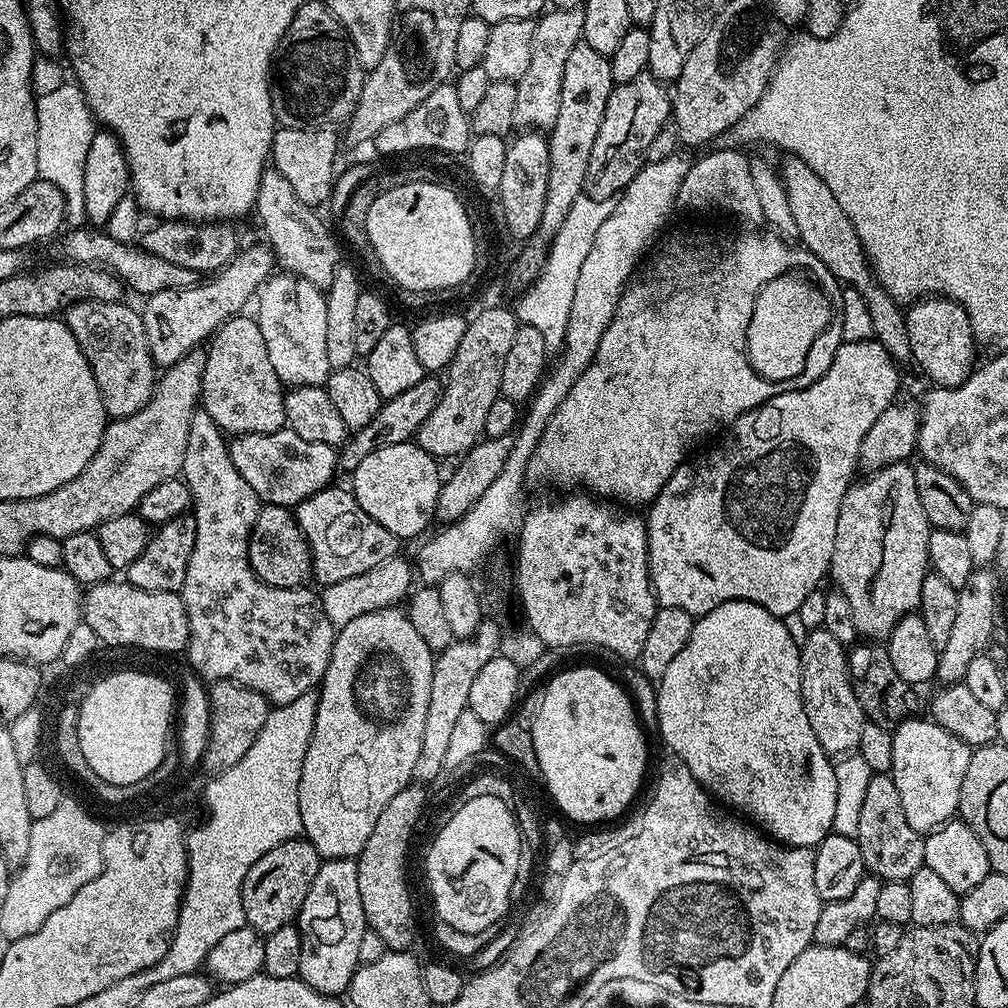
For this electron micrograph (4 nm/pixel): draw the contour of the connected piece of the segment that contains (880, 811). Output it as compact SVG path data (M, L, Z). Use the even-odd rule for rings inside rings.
M873 774L870 778L870 786L866 786L866 798L862 802L862 814L858 818L858 834L854 839L862 850L865 869L881 882L907 882L924 867L924 836L906 822L906 810L902 810L902 798L898 798L898 786L894 786L891 775Z

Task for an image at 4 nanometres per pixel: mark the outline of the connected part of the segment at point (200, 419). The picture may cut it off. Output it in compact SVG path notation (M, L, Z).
M203 406L197 407L190 418L190 434L186 434L186 458L182 469L182 479L192 494L190 514L196 520L194 554L190 554L190 562L186 566L186 582L180 587L179 591L188 615L188 646L186 649L188 660L186 660L186 664L205 681L233 680L236 684L246 686L267 698L269 705L275 706L294 702L294 698L313 691L323 680L338 629L332 625L330 618L326 618L326 610L322 606L319 595L315 591L312 593L311 587L279 588L278 586L270 586L266 582L262 582L258 578L258 574L254 574L254 570L248 561L248 539L252 533L254 522L260 513L262 502L258 498L258 494L254 494L254 490L250 490L246 478L242 478L242 474L238 474L238 469L234 467L234 462L230 458L228 445L229 441L226 439L225 433L221 432L220 427L214 422L214 418L210 418L210 414Z

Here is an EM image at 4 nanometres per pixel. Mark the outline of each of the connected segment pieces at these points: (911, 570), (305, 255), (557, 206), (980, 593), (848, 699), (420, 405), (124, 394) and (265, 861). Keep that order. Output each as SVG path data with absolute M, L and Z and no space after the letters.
M911 463L891 464L865 475L864 481L853 483L842 498L838 514L838 530L834 534L834 554L830 580L850 602L850 614L854 614L854 626L861 637L872 642L887 641L888 635L898 626L903 616L915 613L920 607L922 582L927 578L928 533L930 525L918 502L918 490L914 486L915 467Z
M265 167L258 186L254 212L255 215L260 215L260 224L268 235L267 243L279 267L285 273L306 278L306 282L315 288L329 288L332 276L341 263L340 248L336 245L335 238L328 233L327 226L316 217L317 209L302 203L294 190L290 190L290 182L286 182L286 178L282 178L276 168Z
M576 44L570 50L570 58L562 70L562 102L558 105L558 122L547 137L550 150L550 182L546 186L546 206L542 210L539 239L550 242L571 206L585 191L594 161L594 138L598 138L598 126L602 126L602 114L606 114L606 102L613 90L610 59L598 54L589 44Z
M973 570L970 578L966 578L966 586L958 590L958 611L950 630L950 638L946 646L938 650L940 657L935 679L940 680L941 685L961 683L970 662L974 662L974 658L988 648L993 639L992 631L996 628L996 606L998 600L994 596L994 574L990 570Z
M823 626L817 627L817 632L809 631L806 642L800 645L800 685L806 718L810 718L814 738L818 738L822 750L832 758L855 753L866 717L858 698L854 698L846 646Z
M425 375L424 380L418 382L418 386L410 386L410 390L405 390L404 393L383 401L378 414L374 414L372 421L366 426L362 426L362 430L352 432L346 443L339 449L339 467L343 471L345 468L345 473L350 474L358 466L358 462L362 462L362 458L366 458L366 454L370 454L382 446L409 443L422 426L422 422L426 422L426 418L430 416L430 410L434 410L434 406L440 400L442 384L441 381L436 380L439 379L435 375Z
M80 300L68 307L62 316L82 354L86 354L86 362L90 362L94 382L98 382L102 406L112 420L121 420L142 410L142 406L146 406L152 397L158 379L140 312L124 303Z
M306 838L287 840L262 854L262 858L250 866L240 891L240 908L247 927L267 934L293 923L300 915L302 902L306 902L306 894L310 894L310 882L314 882L314 874L318 874L321 863L318 850L314 850Z

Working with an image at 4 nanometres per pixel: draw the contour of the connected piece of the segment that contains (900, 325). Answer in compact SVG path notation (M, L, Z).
M790 156L783 166L780 166L780 177L787 192L788 204L801 245L815 257L841 283L850 282L851 287L859 293L866 302L869 311L873 339L882 346L897 364L909 363L912 359L910 338L904 322L905 313L901 305L893 299L888 291L876 280L871 271L871 265L864 253L864 248L857 238L853 223L846 217L846 212L838 203L838 198L831 193L830 188L822 178L811 170L801 159Z

